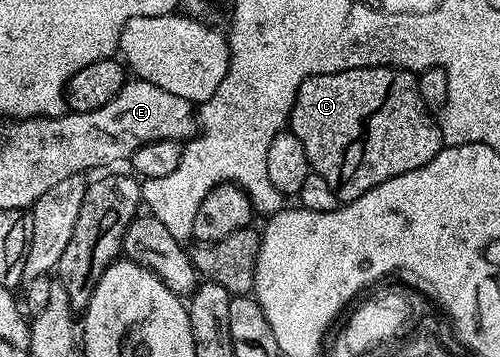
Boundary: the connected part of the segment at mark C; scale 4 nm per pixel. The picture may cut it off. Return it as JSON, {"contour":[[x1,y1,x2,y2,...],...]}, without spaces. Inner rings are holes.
{"contour":[[386,63,304,79,296,91,288,129,304,143,311,170,328,182,342,203,360,199,396,175,424,167,444,148,439,122,418,94,417,76]]}

